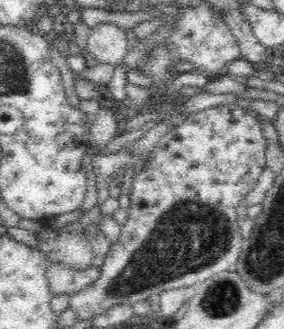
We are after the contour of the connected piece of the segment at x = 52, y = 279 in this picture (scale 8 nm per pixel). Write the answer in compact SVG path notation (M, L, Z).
M51 262L47 269L47 280L53 295L71 296L92 285L98 277L100 277L100 267L95 265L84 271L76 271L62 263Z

